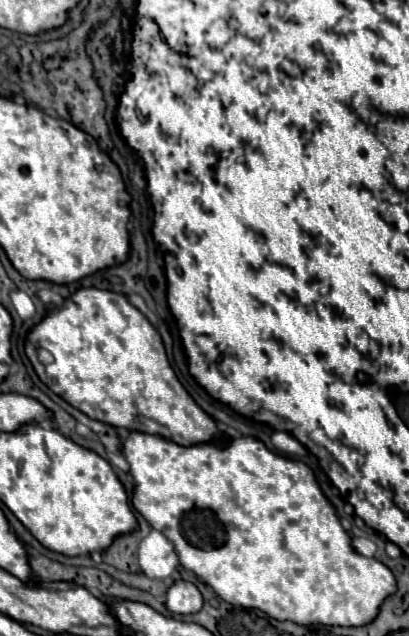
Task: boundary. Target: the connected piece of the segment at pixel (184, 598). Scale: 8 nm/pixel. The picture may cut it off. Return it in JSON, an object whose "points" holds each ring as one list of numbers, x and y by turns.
{"points":[[179,580,167,590,165,606,175,614,195,614,203,606,203,596,195,584]]}

